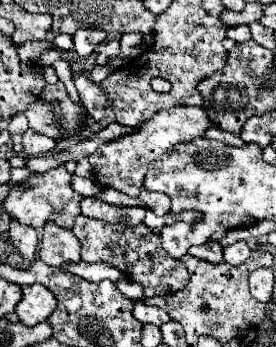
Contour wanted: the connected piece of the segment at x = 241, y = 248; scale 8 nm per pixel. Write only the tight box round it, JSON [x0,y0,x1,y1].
[225,242,251,266]

